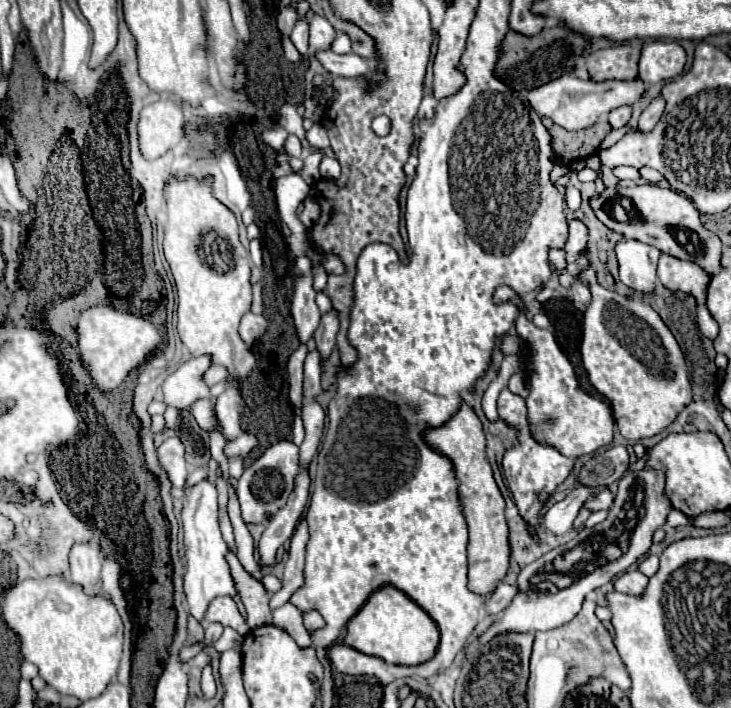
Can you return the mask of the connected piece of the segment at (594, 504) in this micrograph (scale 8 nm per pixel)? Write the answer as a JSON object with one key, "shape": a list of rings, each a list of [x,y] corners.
{"shape":[[[602,488],[600,492],[594,492],[594,494],[584,502],[584,506],[582,506],[582,508],[590,510],[590,512],[608,510],[608,508],[610,508],[610,504],[612,504],[612,500],[614,500],[614,494],[612,494],[608,488]]]}

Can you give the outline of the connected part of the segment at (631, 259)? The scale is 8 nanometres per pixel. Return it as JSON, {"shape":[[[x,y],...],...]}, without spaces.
{"shape":[[[622,238],[616,246],[616,256],[620,262],[620,280],[634,290],[652,292],[656,282],[656,264],[660,258],[660,250],[642,244],[638,240]]]}

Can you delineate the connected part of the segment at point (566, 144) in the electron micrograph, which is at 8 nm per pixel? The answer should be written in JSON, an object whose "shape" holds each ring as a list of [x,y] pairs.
{"shape":[[[596,124],[592,128],[568,132],[562,126],[558,126],[558,132],[550,132],[552,136],[552,150],[558,162],[570,164],[574,160],[580,160],[584,156],[590,156],[596,152],[598,144],[604,140],[604,136],[610,132],[610,124]]]}

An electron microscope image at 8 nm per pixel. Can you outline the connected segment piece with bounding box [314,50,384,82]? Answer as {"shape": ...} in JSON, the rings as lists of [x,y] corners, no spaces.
{"shape":[[[320,50],[314,56],[332,76],[346,76],[346,78],[368,76],[374,82],[382,82],[384,80],[382,72],[374,70],[374,66],[368,60],[364,60],[364,58],[360,58],[360,56],[352,54],[352,52],[340,56],[340,54],[332,52],[332,50]]]}

